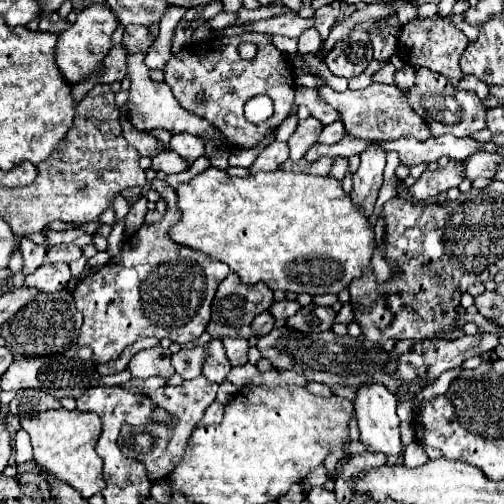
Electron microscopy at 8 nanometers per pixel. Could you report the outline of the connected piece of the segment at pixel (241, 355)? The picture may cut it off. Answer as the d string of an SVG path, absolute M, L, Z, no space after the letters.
M223 338L223 346L227 352L227 358L231 360L233 366L239 364L247 364L247 350L249 350L249 342L245 338Z

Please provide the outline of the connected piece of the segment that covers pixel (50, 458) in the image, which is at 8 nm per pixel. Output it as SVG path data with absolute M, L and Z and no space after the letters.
M65 408L47 410L35 418L21 420L21 428L31 436L33 460L55 480L67 482L85 498L91 498L105 488L103 460L95 452L95 444L101 434L101 420L97 414Z

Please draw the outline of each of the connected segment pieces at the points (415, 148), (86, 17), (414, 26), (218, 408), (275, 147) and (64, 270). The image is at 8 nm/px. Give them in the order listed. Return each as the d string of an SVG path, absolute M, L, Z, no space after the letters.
M431 136L425 142L419 142L415 138L401 138L393 142L381 142L385 150L395 150L401 156L401 162L405 166L417 166L417 164L431 164L437 162L441 156L465 160L485 148L483 142L477 142L475 138L457 138L457 136Z
M91 4L83 8L77 14L77 20L73 22L73 26L61 34L61 40L57 42L57 64L61 68L61 74L71 84L77 84L87 74L99 70L99 62L109 52L109 48L113 47L111 38L117 26L119 26L119 20L113 16L113 10L109 8L109 4Z
M435 14L433 18L415 18L415 20L411 20L407 26L401 26L401 30L399 30L399 36L397 36L397 54L401 56L401 60L405 62L405 64L409 64L409 66L413 66L413 68L429 68L429 70L433 70L433 72L439 72L439 74L443 74L445 78L449 78L449 80L459 80L461 76L463 76L463 72L461 72L461 68L459 68L459 56L461 56L461 52L464 52L465 46L467 46L467 38L463 36L463 32L459 30L459 28L455 28L455 24L453 24L453 20L451 20L451 16L453 14L449 14L449 16L441 16L441 14Z
M213 402L207 410L205 410L205 416L201 418L199 426L207 426L207 424L219 424L223 420L223 404L219 402Z
M271 142L259 156L257 160L253 162L253 166L249 168L251 174L257 174L257 172L273 172L273 170L279 170L279 166L289 158L289 146L285 142Z
M45 262L25 278L25 284L31 288L39 288L43 292L61 292L69 280L71 280L69 264Z

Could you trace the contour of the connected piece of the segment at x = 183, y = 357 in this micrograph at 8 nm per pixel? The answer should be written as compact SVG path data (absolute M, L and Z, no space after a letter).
M207 344L195 346L195 348L183 348L173 354L173 366L175 371L182 376L184 380L191 380L201 374L203 364L207 360Z

